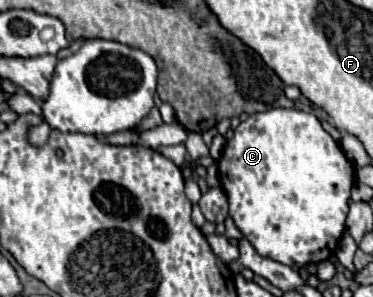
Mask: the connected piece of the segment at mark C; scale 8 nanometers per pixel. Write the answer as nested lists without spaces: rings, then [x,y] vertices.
[[[268,109],[268,111],[262,111],[262,113],[250,115],[246,121],[242,121],[234,129],[234,137],[226,143],[226,147],[222,151],[222,157],[218,161],[218,177],[220,177],[222,189],[224,189],[226,197],[228,197],[230,217],[232,217],[234,225],[242,231],[242,235],[254,245],[254,249],[262,257],[276,259],[276,261],[280,261],[280,263],[284,263],[288,267],[304,267],[304,265],[310,265],[310,263],[326,261],[330,255],[334,255],[334,251],[338,247],[338,239],[344,233],[344,221],[346,221],[346,215],[348,215],[348,201],[350,201],[352,185],[356,181],[356,171],[354,171],[354,165],[350,163],[350,159],[340,149],[340,145],[324,131],[324,127],[316,119],[316,115],[300,111],[300,109]]]

